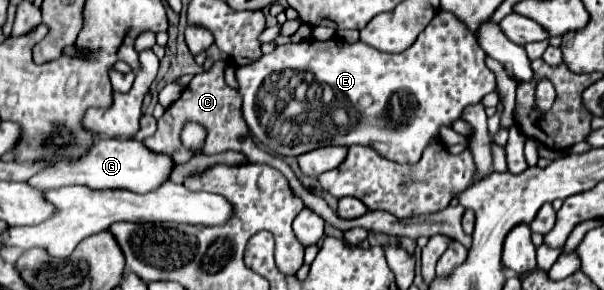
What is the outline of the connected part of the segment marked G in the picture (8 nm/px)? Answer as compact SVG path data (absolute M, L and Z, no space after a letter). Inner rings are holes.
M101 138L89 154L85 154L79 160L73 162L59 162L53 166L47 166L43 172L35 174L29 184L35 188L61 188L61 186L73 186L73 184L85 184L89 188L127 188L133 192L149 192L153 188L159 188L165 184L177 164L173 164L171 156L149 152L143 142L135 138Z

